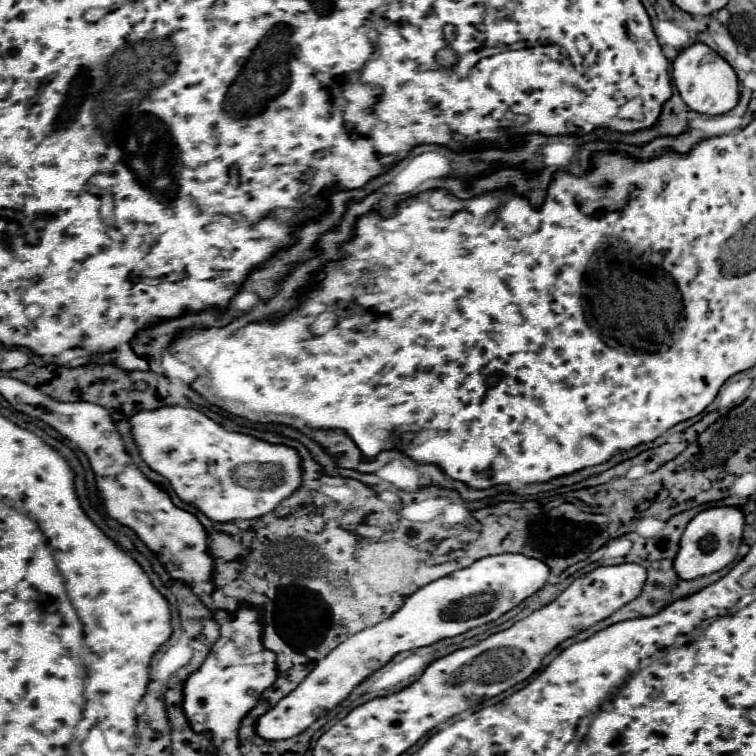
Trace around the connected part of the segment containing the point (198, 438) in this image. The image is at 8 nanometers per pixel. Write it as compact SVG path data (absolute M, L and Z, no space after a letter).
M193 408L141 410L129 418L129 424L143 462L165 476L185 504L195 506L213 522L261 518L301 486L301 458L293 448L227 432Z

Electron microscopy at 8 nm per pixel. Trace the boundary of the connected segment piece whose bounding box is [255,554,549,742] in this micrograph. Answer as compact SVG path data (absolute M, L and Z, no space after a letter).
M499 554L479 558L467 568L461 568L449 576L421 586L389 618L349 636L321 662L317 662L317 666L291 694L287 694L269 712L257 718L257 736L271 742L287 740L301 734L321 714L343 702L357 684L361 684L369 674L385 666L399 652L429 646L443 638L459 636L471 628L483 626L503 616L519 602L535 594L539 588L543 588L547 576L549 568L543 562L537 562L537 558L525 558L523 554Z

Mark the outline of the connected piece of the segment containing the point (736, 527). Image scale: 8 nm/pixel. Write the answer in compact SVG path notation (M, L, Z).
M719 506L719 508L709 508L699 512L685 528L681 542L679 542L679 552L673 560L673 570L679 580L693 580L699 576L707 576L713 572L719 572L721 568L729 566L739 550L741 544L741 532L743 532L745 518L743 514L733 508L733 506Z

